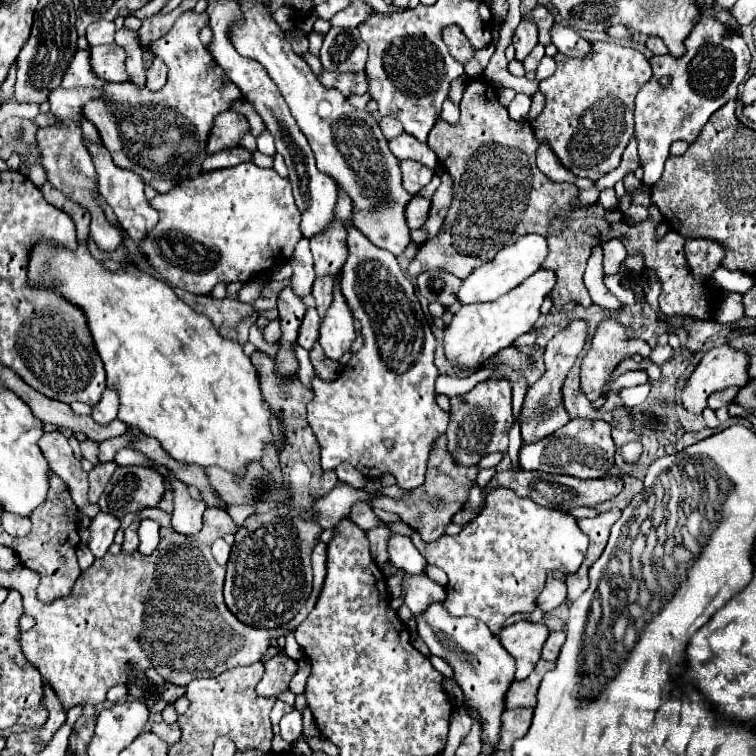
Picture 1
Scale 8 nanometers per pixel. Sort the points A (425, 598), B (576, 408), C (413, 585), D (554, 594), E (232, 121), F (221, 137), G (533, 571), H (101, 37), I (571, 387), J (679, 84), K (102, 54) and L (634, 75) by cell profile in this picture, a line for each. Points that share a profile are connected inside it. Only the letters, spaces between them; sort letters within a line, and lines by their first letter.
A C
B I
D
E F
G
H
J
K
L

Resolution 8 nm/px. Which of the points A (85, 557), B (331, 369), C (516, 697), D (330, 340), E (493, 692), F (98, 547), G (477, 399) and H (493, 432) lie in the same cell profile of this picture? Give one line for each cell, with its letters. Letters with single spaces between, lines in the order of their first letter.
A
B
C
D
E
F
G H

